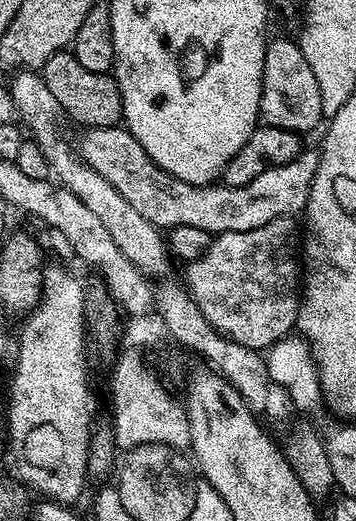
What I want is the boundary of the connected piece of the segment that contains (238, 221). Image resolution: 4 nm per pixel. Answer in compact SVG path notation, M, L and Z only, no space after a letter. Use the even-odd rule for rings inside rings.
M88 127L83 133L85 134L80 138L79 144L77 140L77 151L83 157L83 161L93 170L97 170L97 174L101 174L101 178L105 178L105 182L109 182L113 190L117 190L117 194L121 194L121 198L125 198L125 202L129 202L129 206L133 206L133 210L141 214L141 218L145 218L160 230L170 230L177 226L198 226L199 229L212 234L240 232L241 230L257 230L257 226L265 226L282 216L298 217L298 212L300 215L306 209L311 183L319 165L318 151L303 150L300 151L297 160L276 168L266 168L261 174L257 174L257 178L253 178L253 182L236 188L230 188L222 182L190 184L181 182L181 178L173 178L173 174L161 170L157 162L153 162L153 158L145 154L141 142L137 142L137 138L133 138L133 134L128 132L126 127Z

